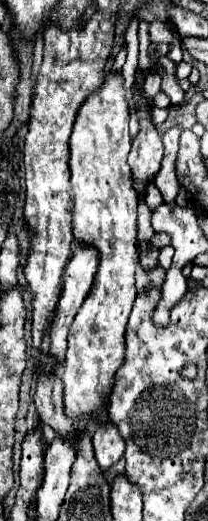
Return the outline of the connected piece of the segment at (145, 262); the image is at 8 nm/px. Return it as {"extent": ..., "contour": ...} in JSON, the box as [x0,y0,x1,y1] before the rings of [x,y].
{"extent":[140,247,158,269],"contour":[[[142,247],[140,249],[140,265],[144,269],[152,269],[158,265],[158,249],[156,247]]]}

